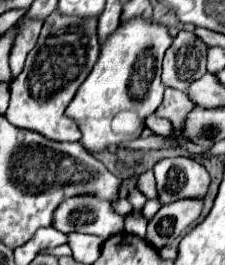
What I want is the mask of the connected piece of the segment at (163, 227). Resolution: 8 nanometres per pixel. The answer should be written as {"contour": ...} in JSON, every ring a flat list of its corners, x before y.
{"contour":[[178,199,168,205,162,205,158,213,150,219,148,223,148,233,146,241,154,247,160,249,164,245,170,245,180,233,194,223,204,209,204,199]]}

